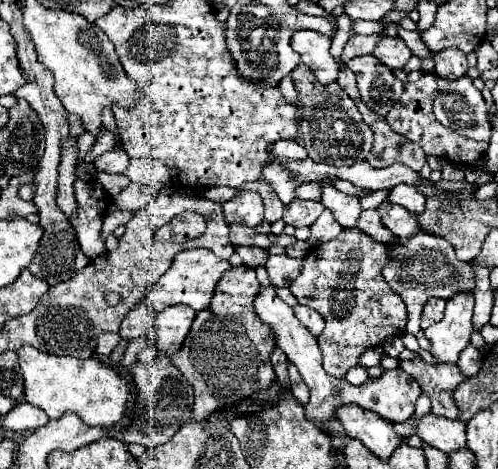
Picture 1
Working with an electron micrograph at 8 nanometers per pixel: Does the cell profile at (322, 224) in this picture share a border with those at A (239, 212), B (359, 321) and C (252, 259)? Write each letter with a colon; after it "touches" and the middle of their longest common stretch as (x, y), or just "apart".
A: apart
B: touches (328, 240)
C: apart

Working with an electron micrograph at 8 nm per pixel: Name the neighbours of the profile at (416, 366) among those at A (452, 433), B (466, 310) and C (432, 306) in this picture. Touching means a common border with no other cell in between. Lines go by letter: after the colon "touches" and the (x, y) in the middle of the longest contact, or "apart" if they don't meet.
A: touches (443, 417)
B: touches (446, 362)
C: apart

